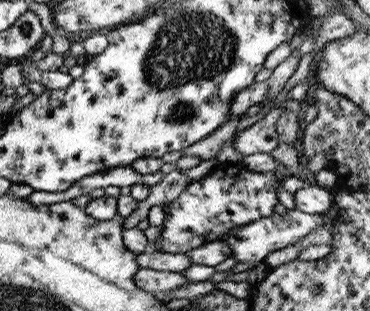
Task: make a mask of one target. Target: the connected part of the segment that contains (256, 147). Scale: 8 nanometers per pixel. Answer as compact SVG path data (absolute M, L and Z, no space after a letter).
M283 108L268 111L261 120L254 122L244 132L236 134L236 138L232 140L234 151L244 158L255 153L269 154L274 150L279 143L276 133L276 120L282 111Z

